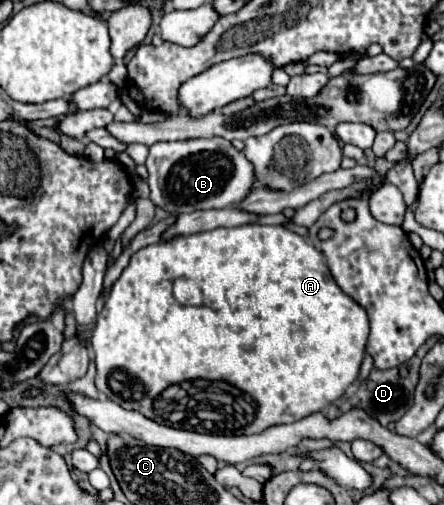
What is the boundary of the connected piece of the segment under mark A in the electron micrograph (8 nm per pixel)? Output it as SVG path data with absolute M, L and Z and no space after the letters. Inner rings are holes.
M267 224L215 228L151 244L137 250L131 256L129 266L111 286L111 292L105 298L105 306L97 316L97 326L91 336L91 346L97 364L95 386L99 392L107 394L107 398L117 402L119 406L127 410L139 410L143 416L159 424L193 432L223 434L223 436L259 434L275 424L297 422L339 400L359 374L359 366L365 356L367 336L369 336L369 318L365 308L337 286L337 282L329 272L323 252L317 250L313 244L309 244L303 236L291 232L285 226L267 226Z

